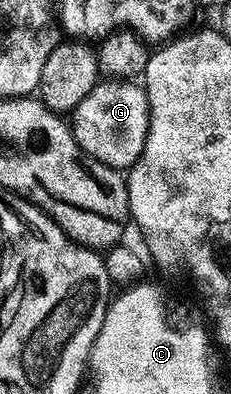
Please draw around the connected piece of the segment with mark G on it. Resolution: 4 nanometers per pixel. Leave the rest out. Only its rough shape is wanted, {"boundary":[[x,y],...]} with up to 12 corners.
{"boundary":[[138,84],[102,88],[73,109],[81,151],[115,170],[141,156]]}

